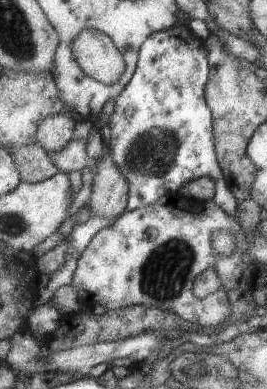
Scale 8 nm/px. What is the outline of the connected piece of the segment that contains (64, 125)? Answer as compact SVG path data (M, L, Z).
M65 115L48 116L40 122L37 144L49 153L62 151L73 139L77 120Z

